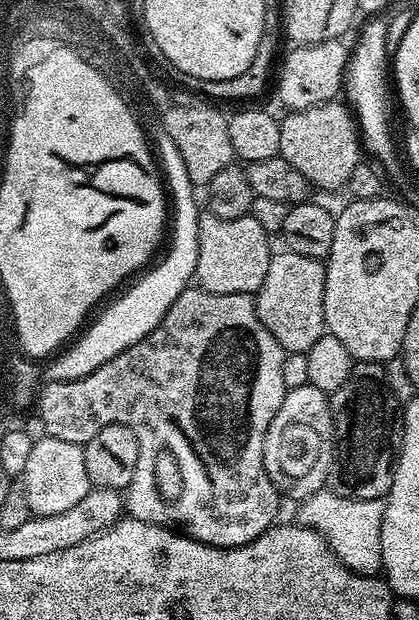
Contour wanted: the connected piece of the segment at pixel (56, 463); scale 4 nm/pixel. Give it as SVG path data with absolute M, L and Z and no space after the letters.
M45 436L40 441L33 443L22 483L33 514L50 516L70 510L70 506L74 506L78 502L82 502L82 498L86 498L90 487L83 447L74 442L62 442L62 438L53 436Z

